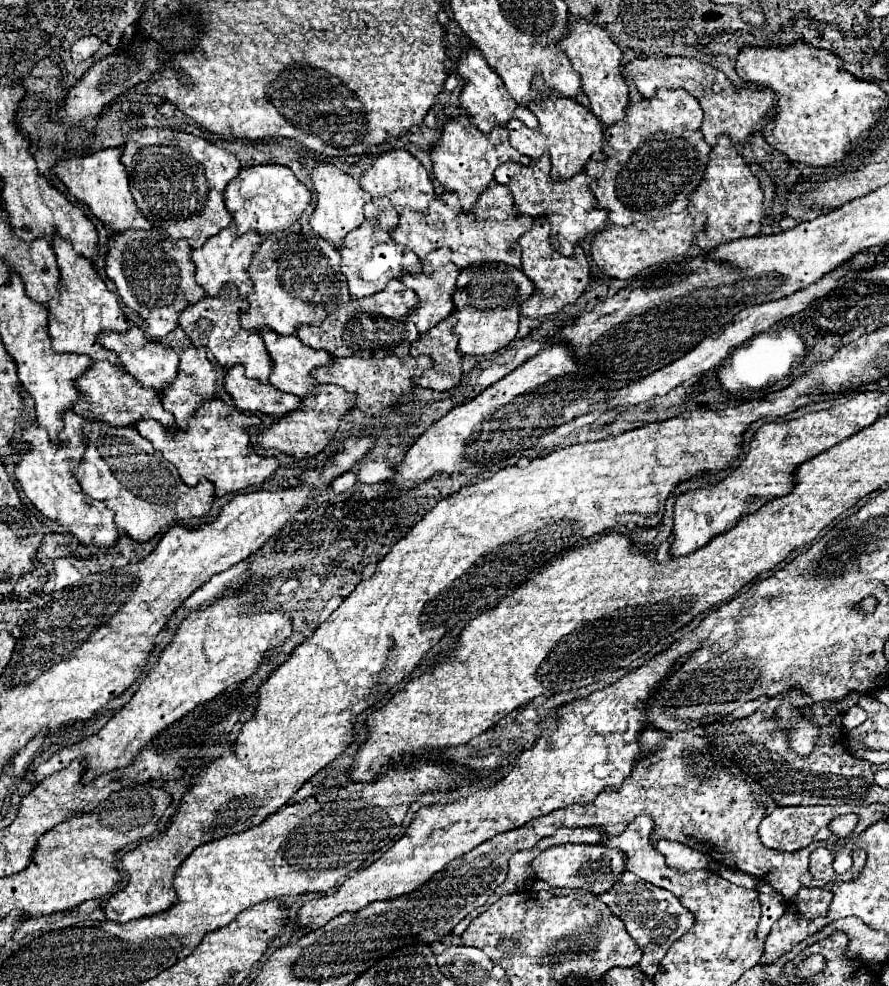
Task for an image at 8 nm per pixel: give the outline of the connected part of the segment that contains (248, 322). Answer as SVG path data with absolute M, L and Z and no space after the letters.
M313 231L309 233L287 233L287 235L271 235L261 241L259 251L255 253L249 277L253 281L253 293L249 295L249 309L245 315L241 315L243 329L261 331L263 327L279 333L279 335L297 335L297 329L301 325L319 325L331 311L337 309L339 303L347 303L351 299L347 281L341 273L341 255L339 251L317 237Z

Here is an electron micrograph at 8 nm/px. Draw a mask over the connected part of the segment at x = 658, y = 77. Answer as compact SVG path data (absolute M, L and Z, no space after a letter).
M653 55L653 57L639 57L639 59L631 61L625 69L645 99L655 97L655 93L660 87L674 89L682 87L691 95L695 95L705 111L701 133L709 147L717 145L719 135L727 135L735 147L749 147L751 139L753 139L753 131L759 127L763 117L769 115L773 109L773 99L771 99L769 91L761 91L757 87L741 89L741 87L733 85L721 71L717 71L711 65L701 63L697 59Z

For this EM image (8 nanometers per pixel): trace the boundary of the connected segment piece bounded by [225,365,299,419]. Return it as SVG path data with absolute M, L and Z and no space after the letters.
M235 365L231 371L227 371L225 389L233 397L239 411L265 413L273 419L279 419L299 409L299 397L283 393L273 385L261 385L255 379L247 379L241 365Z

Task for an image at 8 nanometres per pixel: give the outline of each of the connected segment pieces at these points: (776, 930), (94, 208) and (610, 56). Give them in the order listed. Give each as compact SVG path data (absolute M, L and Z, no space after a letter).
M803 889L803 893L797 895L797 901L787 903L785 915L771 927L761 961L775 961L779 955L791 951L791 947L805 939L809 933L815 933L825 927L829 923L825 913L831 903L831 897L831 891Z
M109 147L93 155L85 157L71 157L69 161L63 161L53 167L53 173L65 183L69 193L85 203L89 211L111 231L111 233L125 233L129 229L135 231L147 231L153 225L141 215L137 209L131 191L129 191L129 177L127 169L121 163L121 149Z
M573 21L569 23L569 35L559 43L559 47L567 53L573 69L581 75L581 87L589 97L591 113L599 117L603 125L615 125L615 121L623 119L629 105L629 89L621 73L623 53L609 35L601 27L591 27L587 21Z

